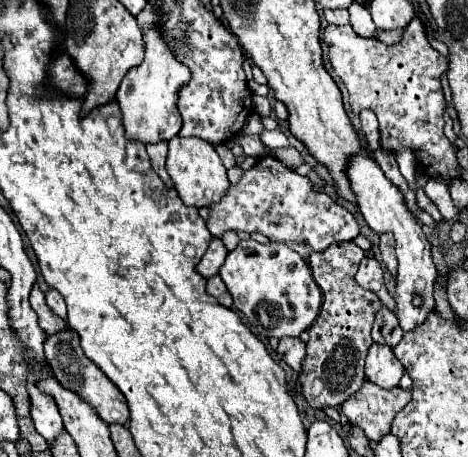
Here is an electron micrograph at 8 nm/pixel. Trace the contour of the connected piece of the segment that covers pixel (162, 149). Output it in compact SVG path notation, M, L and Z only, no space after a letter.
M158 141L158 143L148 143L146 145L150 161L154 171L158 171L158 175L162 177L162 181L166 183L166 187L172 187L172 181L166 173L166 155L168 155L168 141Z

